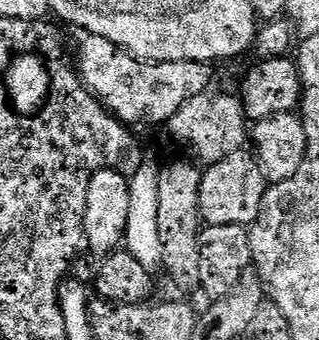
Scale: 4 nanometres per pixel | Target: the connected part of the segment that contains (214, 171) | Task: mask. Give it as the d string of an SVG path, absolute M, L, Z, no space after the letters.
M235 151L227 158L208 165L202 171L198 198L200 219L206 225L239 226L240 228L251 226L265 197L266 187L265 175L261 172L256 159L248 151Z

